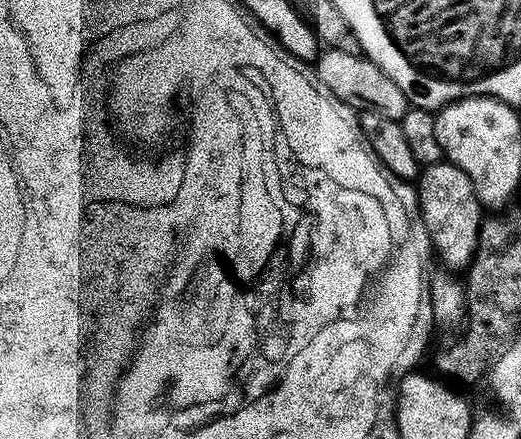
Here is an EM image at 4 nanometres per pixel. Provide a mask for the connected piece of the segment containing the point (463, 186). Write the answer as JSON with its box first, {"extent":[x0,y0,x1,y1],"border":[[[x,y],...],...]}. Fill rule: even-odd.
{"extent":[419,162,481,273],"border":[[[449,162],[428,163],[419,172],[419,211],[423,214],[423,227],[431,234],[431,243],[439,254],[444,268],[459,273],[471,265],[479,244],[481,204],[473,189],[473,181],[460,167]]]}

